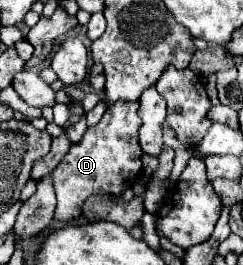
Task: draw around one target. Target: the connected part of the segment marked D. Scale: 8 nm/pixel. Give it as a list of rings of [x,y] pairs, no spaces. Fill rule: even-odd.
[[[123,101],[125,107],[107,107],[103,119],[95,125],[89,127],[81,139],[81,143],[73,145],[67,155],[63,157],[63,161],[59,163],[59,167],[49,175],[53,181],[53,189],[57,195],[57,207],[55,207],[55,221],[71,221],[77,219],[83,211],[83,203],[87,197],[91,195],[113,195],[113,197],[121,197],[127,189],[131,189],[131,185],[137,181],[137,177],[141,175],[141,145],[137,141],[137,129],[141,127],[141,117],[137,115],[137,101],[129,103]]]

